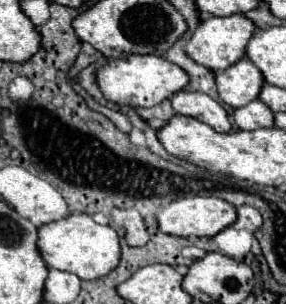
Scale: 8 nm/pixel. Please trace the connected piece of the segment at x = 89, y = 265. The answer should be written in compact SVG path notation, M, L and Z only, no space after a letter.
M70 214L38 228L38 250L46 266L72 272L82 280L106 276L120 262L120 240L110 226L96 224L88 214Z

